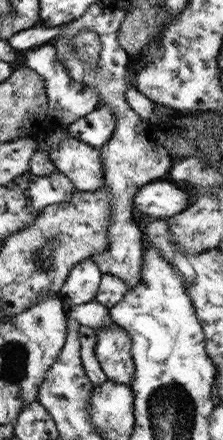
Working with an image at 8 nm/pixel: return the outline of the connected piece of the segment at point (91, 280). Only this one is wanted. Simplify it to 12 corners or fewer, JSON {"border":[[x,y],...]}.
{"border":[[91,257],[70,272],[58,294],[86,304],[99,294],[103,271]]}

